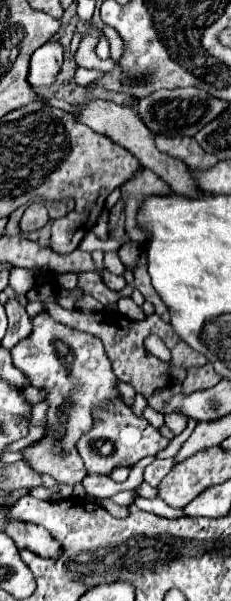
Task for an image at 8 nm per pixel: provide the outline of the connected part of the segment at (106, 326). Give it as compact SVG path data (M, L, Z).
M44 280L42 284L38 284L36 288L32 288L28 294L26 294L28 300L42 300L44 302L44 308L50 312L50 316L54 316L60 324L66 324L70 328L76 328L80 332L86 332L86 334L92 334L96 338L102 340L104 344L104 350L106 350L106 356L110 358L112 362L112 370L116 374L116 378L128 382L134 386L134 390L138 394L144 394L146 398L154 392L158 392L160 388L166 386L168 382L168 364L156 360L150 352L146 352L144 348L144 338L150 336L150 334L156 334L164 340L164 344L170 348L172 352L172 366L182 366L182 368L190 368L190 366L204 366L208 360L204 354L198 354L194 348L190 348L186 342L182 342L178 338L178 334L172 330L172 326L164 320L160 320L160 316L152 314L148 316L146 320L142 322L134 322L126 316L122 316L120 312L110 312L110 310L100 310L100 312L92 312L92 314L84 314L80 310L64 310L60 308L54 300L56 300L56 286L52 280Z

